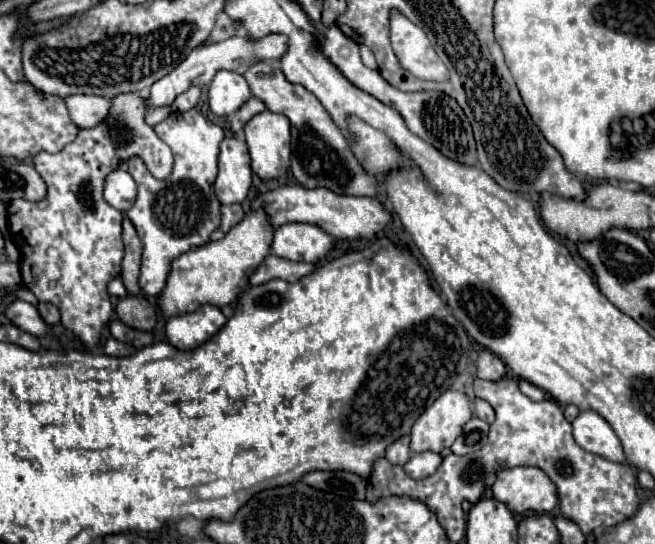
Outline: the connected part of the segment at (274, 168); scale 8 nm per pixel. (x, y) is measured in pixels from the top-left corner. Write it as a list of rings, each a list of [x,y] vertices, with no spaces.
[[[263,110],[245,124],[245,140],[251,154],[251,168],[261,180],[279,178],[289,170],[291,136],[289,120],[283,114]]]

